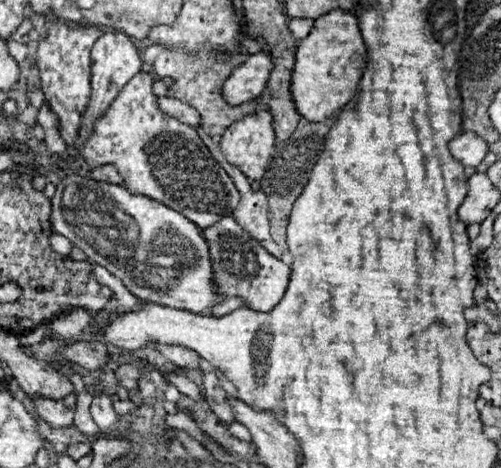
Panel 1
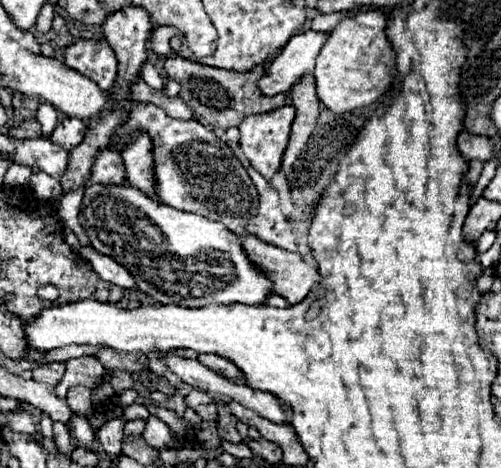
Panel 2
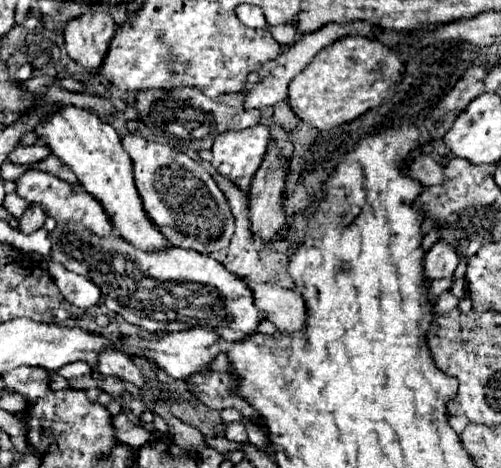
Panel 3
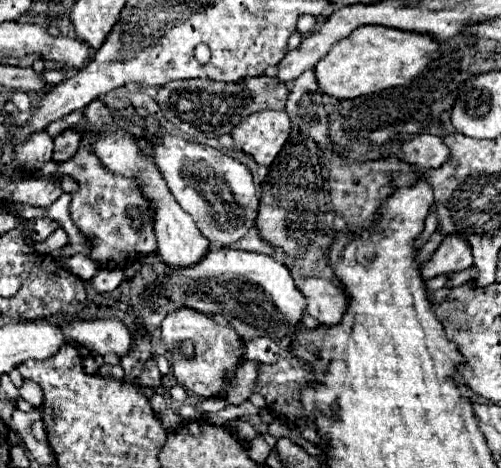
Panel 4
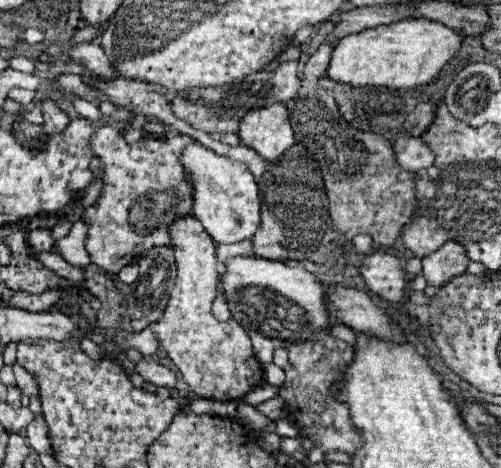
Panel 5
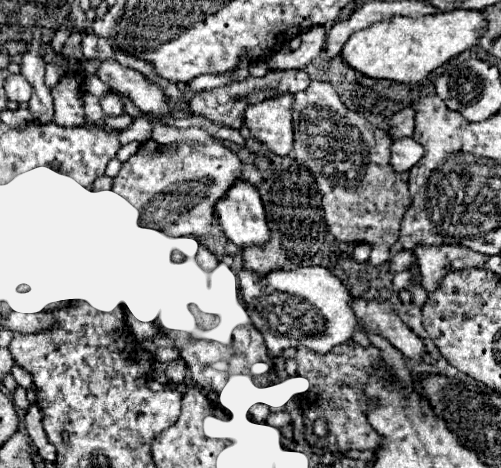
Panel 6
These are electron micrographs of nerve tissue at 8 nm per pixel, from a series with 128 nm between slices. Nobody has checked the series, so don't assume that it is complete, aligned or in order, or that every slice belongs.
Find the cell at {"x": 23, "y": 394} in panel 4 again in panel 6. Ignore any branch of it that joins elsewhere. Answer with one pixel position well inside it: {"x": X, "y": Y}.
{"x": 22, "y": 377}

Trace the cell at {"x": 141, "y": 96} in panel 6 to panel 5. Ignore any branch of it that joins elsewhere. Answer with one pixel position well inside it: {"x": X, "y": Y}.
{"x": 92, "y": 57}

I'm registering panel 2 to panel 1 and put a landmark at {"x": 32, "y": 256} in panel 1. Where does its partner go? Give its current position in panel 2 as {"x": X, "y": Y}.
{"x": 48, "y": 259}

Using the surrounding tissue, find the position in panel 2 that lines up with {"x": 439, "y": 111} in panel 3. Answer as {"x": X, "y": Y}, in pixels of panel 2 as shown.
{"x": 470, "y": 85}

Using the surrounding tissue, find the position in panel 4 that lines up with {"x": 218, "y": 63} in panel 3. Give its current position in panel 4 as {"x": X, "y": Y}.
{"x": 232, "y": 53}

